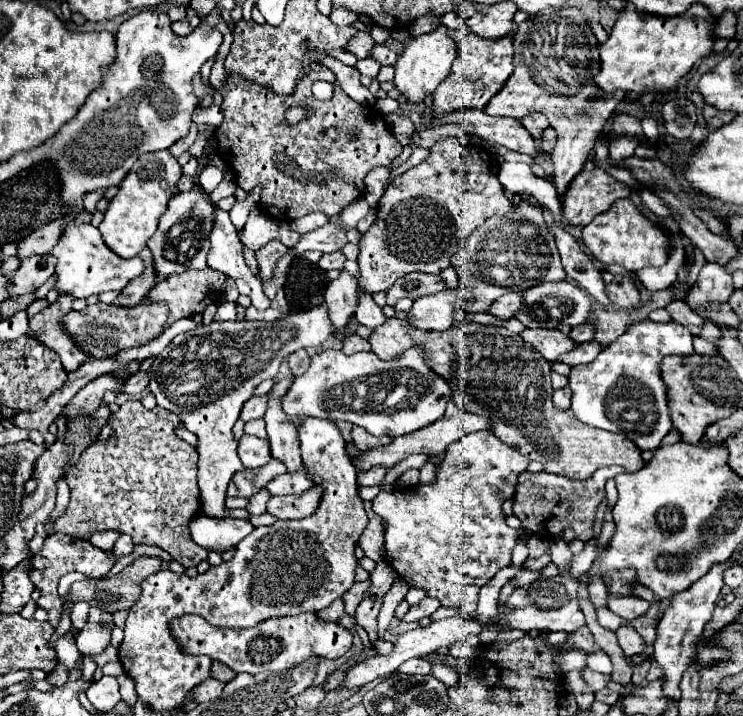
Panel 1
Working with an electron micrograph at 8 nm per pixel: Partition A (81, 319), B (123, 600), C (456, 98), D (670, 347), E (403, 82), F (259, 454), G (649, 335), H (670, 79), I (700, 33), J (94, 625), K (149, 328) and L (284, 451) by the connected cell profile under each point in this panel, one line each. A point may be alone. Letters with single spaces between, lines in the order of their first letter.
A K
B
C
D G
E
F
H I
J
L

